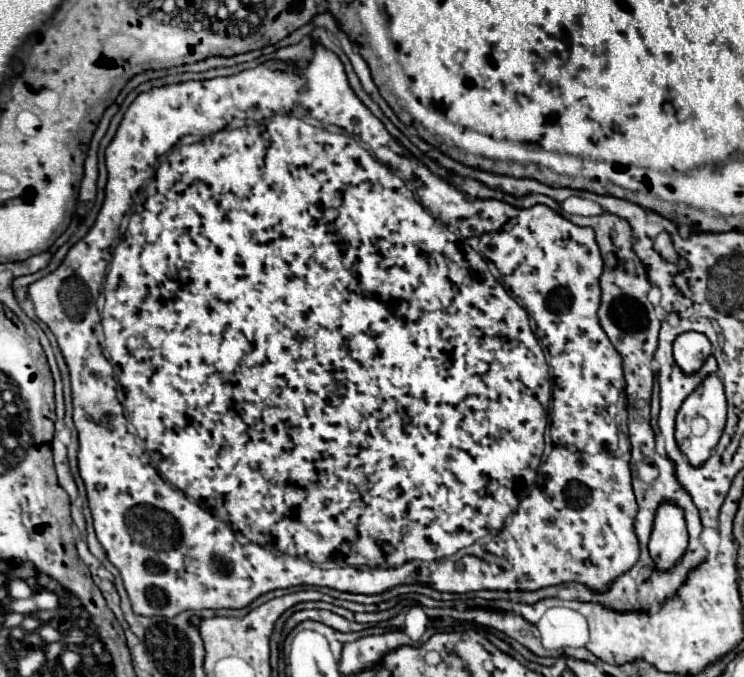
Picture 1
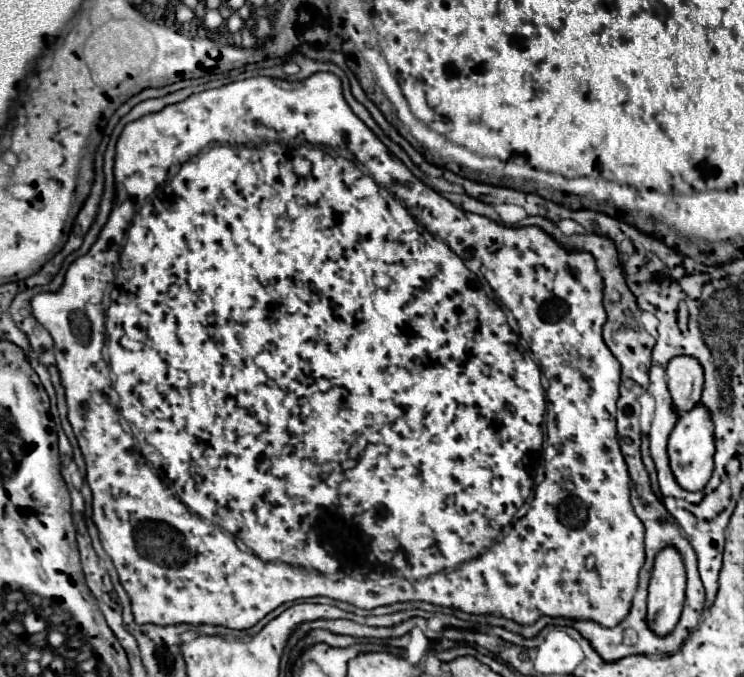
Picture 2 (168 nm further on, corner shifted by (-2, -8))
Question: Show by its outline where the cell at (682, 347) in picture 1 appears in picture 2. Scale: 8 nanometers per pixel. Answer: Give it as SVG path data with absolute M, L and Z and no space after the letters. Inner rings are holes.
M675 356L667 366L669 392L679 412L691 410L703 392L703 366L695 356Z

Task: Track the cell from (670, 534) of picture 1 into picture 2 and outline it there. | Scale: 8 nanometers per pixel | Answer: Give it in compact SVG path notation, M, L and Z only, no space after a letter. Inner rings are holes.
M665 546L657 558L649 582L649 626L657 634L669 634L681 616L685 598L685 564L675 546Z

